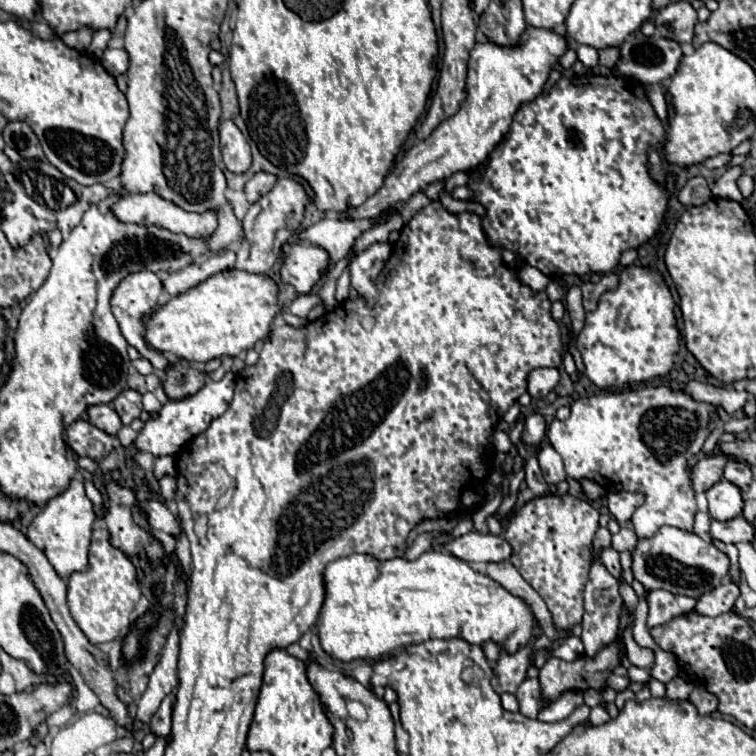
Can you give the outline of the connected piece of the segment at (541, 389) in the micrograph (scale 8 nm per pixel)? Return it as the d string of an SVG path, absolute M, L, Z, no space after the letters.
M537 368L529 374L529 394L533 398L547 396L559 382L559 370L557 368Z

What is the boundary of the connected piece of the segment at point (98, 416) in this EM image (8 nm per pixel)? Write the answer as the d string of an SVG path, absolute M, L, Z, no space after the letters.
M107 404L89 406L87 414L89 414L89 422L91 422L93 426L101 428L103 432L109 432L111 436L115 436L117 430L123 426L123 424L119 424L119 416L117 416L117 412L113 412L113 408L107 406Z

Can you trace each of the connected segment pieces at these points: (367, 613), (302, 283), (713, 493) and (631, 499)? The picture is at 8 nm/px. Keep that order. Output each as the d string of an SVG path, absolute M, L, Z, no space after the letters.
M427 550L417 560L377 560L369 554L351 554L325 566L323 586L325 600L319 620L315 624L315 632L319 636L321 648L341 662L351 662L357 658L377 660L379 656L389 654L397 648L431 638L463 638L477 646L493 640L501 644L507 652L517 652L523 644L529 642L533 632L533 614L521 598L509 594L487 574L473 570L467 562L457 560L449 552Z
M285 242L281 254L281 282L293 286L299 296L311 294L313 286L329 270L329 252L325 248Z
M719 480L705 492L705 496L709 502L709 514L715 520L731 520L743 510L741 490L729 480Z
M609 492L607 494L607 508L617 518L619 524L629 522L635 508L641 504L643 504L641 494L631 494L631 492Z

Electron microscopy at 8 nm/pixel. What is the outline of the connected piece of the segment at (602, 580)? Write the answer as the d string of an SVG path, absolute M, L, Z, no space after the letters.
M599 528L595 538L593 538L593 552L595 552L595 560L591 564L591 570L589 570L589 580L587 580L587 586L585 586L585 614L583 614L583 634L581 634L581 640L583 640L583 646L585 646L585 654L591 656L593 652L599 652L605 644L609 644L611 640L617 638L617 630L619 630L619 614L621 614L621 608L623 608L623 598L619 594L619 584L617 580L607 572L607 568L599 562L599 552L605 548L605 546L611 546L611 532L607 528Z

